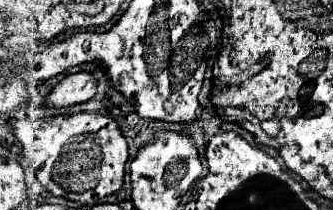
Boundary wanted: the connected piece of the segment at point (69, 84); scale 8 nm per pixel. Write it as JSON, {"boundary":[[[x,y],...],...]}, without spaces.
{"boundary":[[[86,70],[74,72],[68,74],[64,80],[60,80],[60,84],[50,92],[44,104],[50,108],[64,108],[78,102],[86,102],[96,94],[96,88],[98,88],[98,80],[94,72],[86,72]]]}

